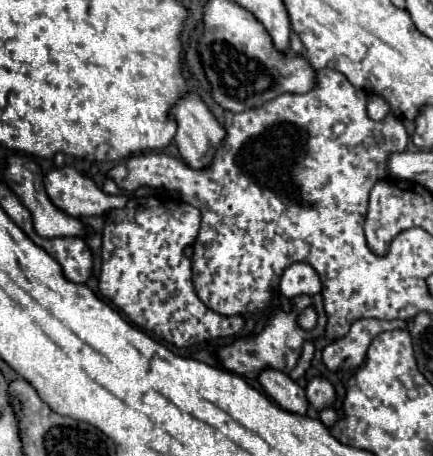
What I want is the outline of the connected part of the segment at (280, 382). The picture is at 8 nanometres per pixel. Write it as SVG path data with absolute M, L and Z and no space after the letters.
M266 368L260 372L258 382L262 384L264 392L272 396L272 400L276 400L284 410L294 414L306 414L308 400L304 388L300 388L288 374L274 368Z

